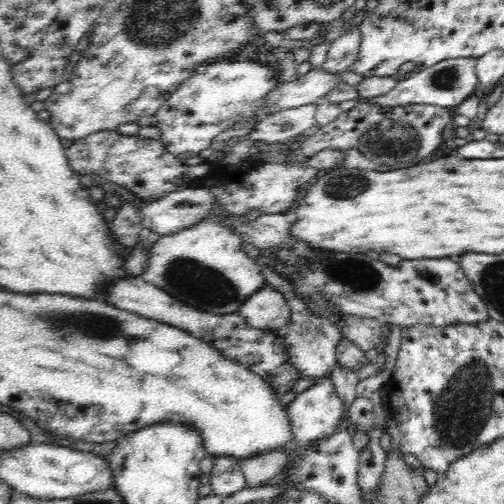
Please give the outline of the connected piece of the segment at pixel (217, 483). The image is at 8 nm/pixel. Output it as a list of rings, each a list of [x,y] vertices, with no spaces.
[[[216,456],[209,478],[213,494],[226,498],[234,493],[249,488],[241,470],[241,460],[234,456]]]

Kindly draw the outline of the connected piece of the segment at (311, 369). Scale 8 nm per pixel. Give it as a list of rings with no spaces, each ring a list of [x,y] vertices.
[[[241,242],[241,248],[248,254],[253,260],[258,263],[258,266],[262,269],[264,277],[267,280],[267,286],[278,291],[287,300],[287,305],[290,309],[289,321],[286,329],[282,332],[283,351],[286,353],[286,362],[290,368],[297,370],[299,375],[306,376],[306,378],[319,379],[321,376],[330,373],[330,370],[337,364],[336,358],[336,342],[338,342],[342,336],[339,328],[335,325],[334,320],[320,318],[314,316],[307,308],[305,304],[294,295],[292,291],[292,284],[286,282],[283,278],[280,278],[277,274],[274,274],[269,266],[265,265],[265,259],[261,255],[260,250],[249,242]]]

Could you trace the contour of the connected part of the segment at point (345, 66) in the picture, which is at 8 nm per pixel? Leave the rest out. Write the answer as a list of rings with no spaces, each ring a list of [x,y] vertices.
[[[358,25],[351,26],[347,34],[330,42],[328,60],[320,69],[326,69],[332,73],[349,70],[360,53],[362,32]]]

